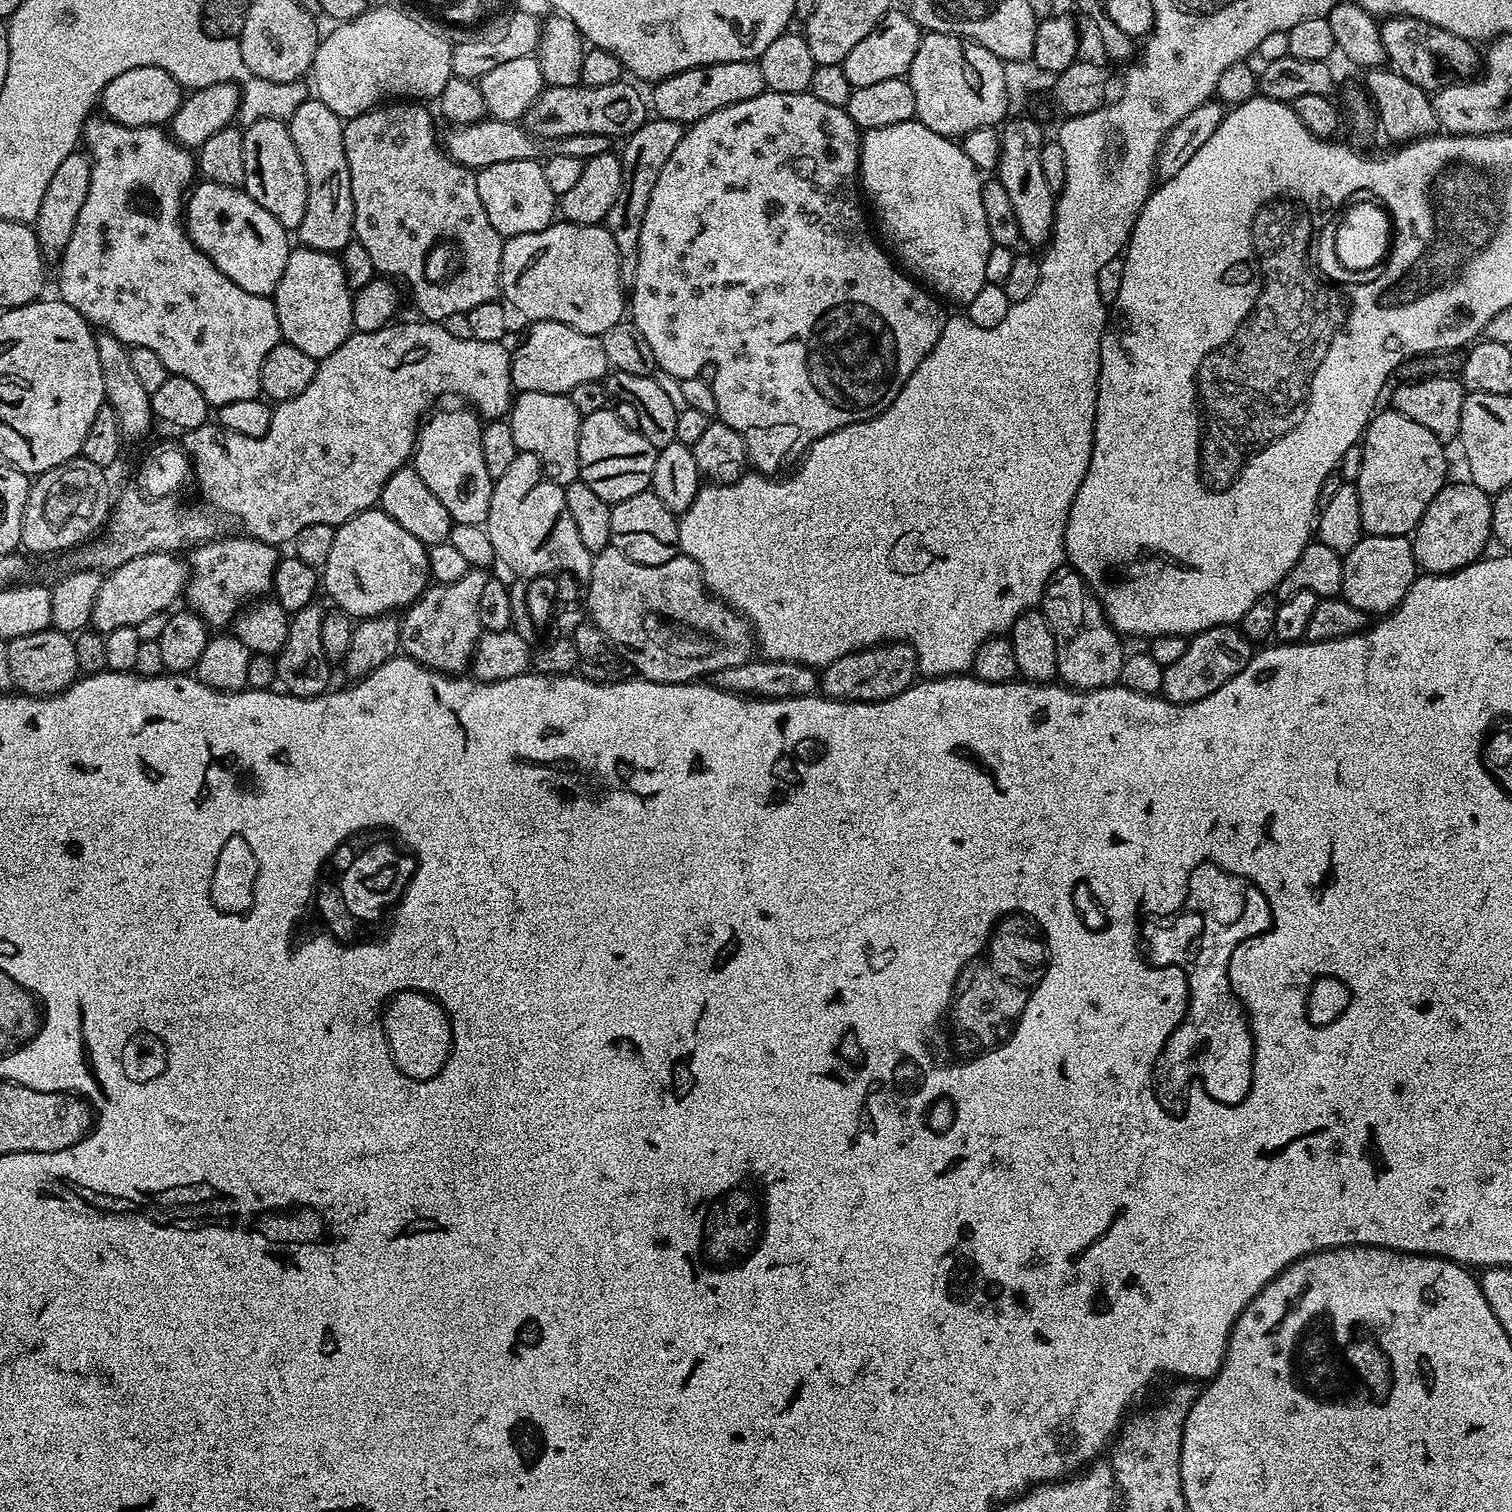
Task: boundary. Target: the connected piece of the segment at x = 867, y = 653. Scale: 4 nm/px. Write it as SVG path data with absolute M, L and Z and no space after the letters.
M906 642L877 644L874 648L863 648L825 664L819 673L818 688L823 695L830 696L834 700L885 700L905 692L917 679L919 666L920 660L916 656L916 651Z

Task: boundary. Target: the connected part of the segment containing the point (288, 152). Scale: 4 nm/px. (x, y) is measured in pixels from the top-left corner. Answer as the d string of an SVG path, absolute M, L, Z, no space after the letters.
M259 120L243 129L244 153L246 154L246 178L244 191L262 210L274 214L274 218L286 230L299 229L306 214L308 183L302 158L290 138L287 123L282 120Z

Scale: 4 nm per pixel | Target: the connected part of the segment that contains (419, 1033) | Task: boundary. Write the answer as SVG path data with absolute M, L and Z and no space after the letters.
M400 990L392 1001L387 1001L382 1012L384 1036L388 1040L388 1052L396 1064L397 1070L406 1074L411 1080L429 1080L434 1078L446 1066L448 1055L452 1052L454 1033L448 1016L444 1013L444 1005L439 1000L415 990Z

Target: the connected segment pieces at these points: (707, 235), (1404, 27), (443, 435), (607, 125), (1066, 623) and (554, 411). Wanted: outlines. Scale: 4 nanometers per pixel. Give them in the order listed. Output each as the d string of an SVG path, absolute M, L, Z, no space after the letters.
M765 90L762 94L758 94L758 98L750 98L746 102L738 102L734 106L726 106L722 110L718 110L714 114L710 114L696 124L691 125L678 142L678 146L674 146L674 154L670 154L670 158L666 158L666 166L662 166L662 174L658 174L658 182L654 182L654 190L650 194L650 206L646 206L646 218L642 218L642 238L640 239L640 253L638 254L638 270L636 271L634 282L630 285L630 319L632 323L638 326L638 330L642 330L642 335L646 337L646 342L650 345L651 352L654 353L656 367L661 373L664 371L666 375L676 376L675 379L681 381L691 376L698 376L699 370L706 362L714 362L718 366L718 376L714 387L716 390L716 416L719 423L730 426L742 433L754 428L767 429L775 433L781 428L786 435L793 436L796 440L805 440L805 442L817 440L834 430L838 430L842 426L850 426L854 422L869 420L885 412L894 402L894 398L898 398L898 394L902 390L904 383L910 378L910 374L914 374L918 362L922 362L922 358L926 354L930 354L930 350L938 342L946 319L946 313L940 309L941 301L927 287L921 286L907 272L897 267L893 257L887 251L884 253L876 245L875 238L868 233L868 224L864 221L863 210L860 209L860 196L862 200L862 192L858 187L861 139L861 129L857 128L856 123L852 121L847 110L838 106L829 106L826 102L818 102L818 98L814 98L809 91L786 94L785 92Z
M1389 16L1379 27L1382 46L1388 55L1387 63L1395 71L1400 72L1402 78L1414 82L1414 86L1424 89L1429 94L1435 94L1446 87L1450 83L1450 78L1471 77L1481 67L1482 62L1479 53L1476 54L1475 48L1477 47L1473 44L1473 41L1450 34L1430 22L1422 22L1413 16Z
M452 408L449 412L433 411L421 423L410 464L418 478L430 486L438 502L446 506L455 523L487 525L494 477L490 470L486 470L486 462L482 459L481 417L464 408Z
M627 79L610 82L610 86L594 86L586 88L577 86L570 88L562 86L545 87L540 97L532 104L532 112L549 112L549 137L563 138L578 134L598 134L609 138L627 138L634 130L638 130L649 119L650 108L646 103L646 96L635 88L635 83L627 84Z
M1075 570L1057 571L1056 575L1048 581L1044 588L1044 597L1040 599L1038 608L1048 620L1050 630L1054 634L1056 643L1056 671L1059 679L1069 688L1075 688L1082 692L1098 690L1099 688L1111 688L1119 681L1122 674L1122 662L1126 655L1123 648L1122 637L1104 614L1104 608L1100 605L1092 589Z
M521 392L513 399L510 409L517 449L538 457L544 464L545 476L561 486L573 484L580 475L578 434L581 419L578 410L574 410L574 402L559 392Z

